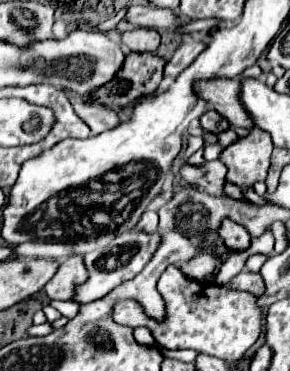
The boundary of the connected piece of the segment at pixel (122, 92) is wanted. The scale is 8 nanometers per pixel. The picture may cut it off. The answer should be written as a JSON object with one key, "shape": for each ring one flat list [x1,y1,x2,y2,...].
{"shape":[[131,52,115,78,105,86,99,86,95,94,89,96,89,102,123,108,143,96,151,96,163,78,163,66,165,60,155,54]]}

